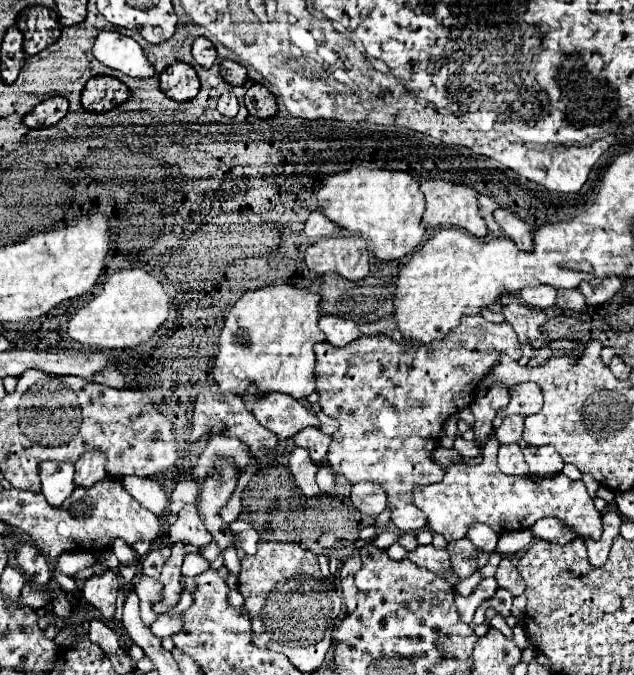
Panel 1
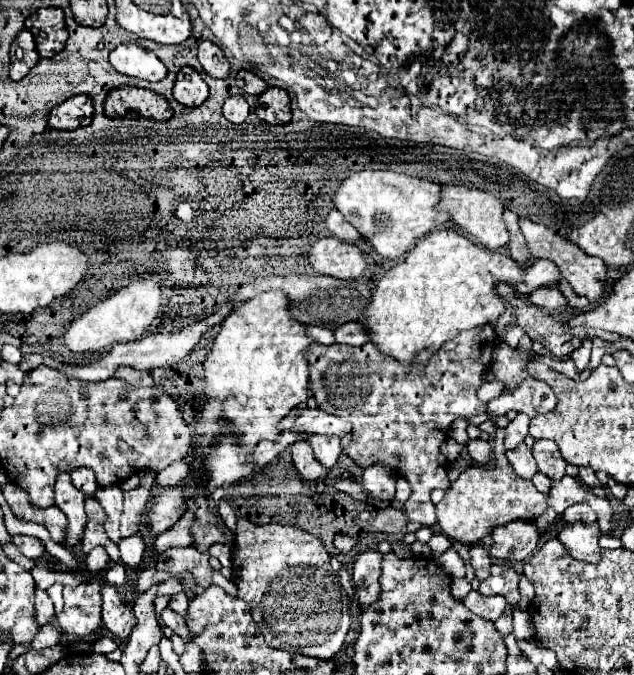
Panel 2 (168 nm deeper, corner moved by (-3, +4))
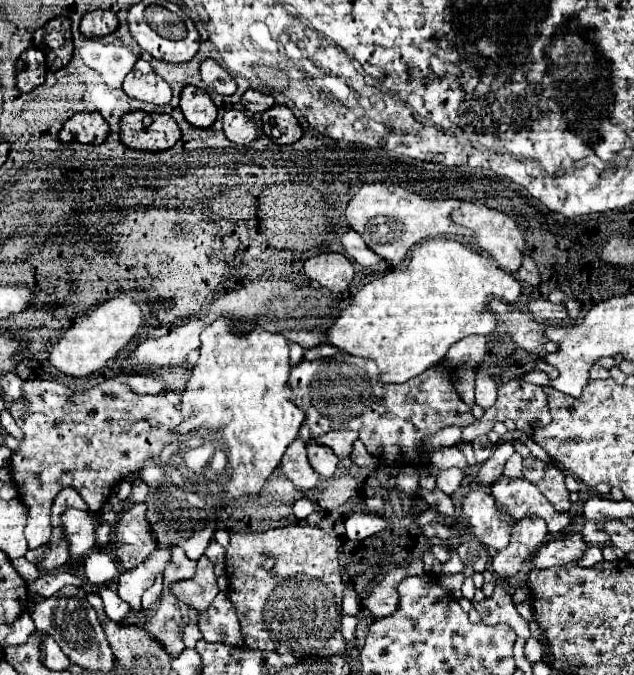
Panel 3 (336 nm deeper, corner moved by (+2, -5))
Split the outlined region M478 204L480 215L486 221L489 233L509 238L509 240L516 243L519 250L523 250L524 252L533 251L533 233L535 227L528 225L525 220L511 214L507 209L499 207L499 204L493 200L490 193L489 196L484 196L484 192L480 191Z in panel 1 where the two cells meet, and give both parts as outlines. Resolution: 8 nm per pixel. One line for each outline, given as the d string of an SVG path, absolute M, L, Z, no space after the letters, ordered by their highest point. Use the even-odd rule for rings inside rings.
M480 191L478 197L479 211L486 225L488 226L489 233L494 233L496 236L503 237L504 233L502 227L496 223L494 213L495 210L499 208L499 204L493 200L492 194L489 193L489 196L484 196L484 192Z
M501 207L495 210L494 217L496 223L502 227L504 236L515 242L519 250L524 252L533 251L535 227L528 225L525 220Z

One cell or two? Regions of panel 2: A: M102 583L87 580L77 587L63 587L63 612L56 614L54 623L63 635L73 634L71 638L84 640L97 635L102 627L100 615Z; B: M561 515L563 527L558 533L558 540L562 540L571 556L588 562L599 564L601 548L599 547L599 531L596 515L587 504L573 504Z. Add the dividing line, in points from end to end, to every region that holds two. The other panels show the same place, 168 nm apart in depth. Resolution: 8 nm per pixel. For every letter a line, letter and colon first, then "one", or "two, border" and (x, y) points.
A: one
B: two, border (595, 523), (577, 522), (563, 525)

